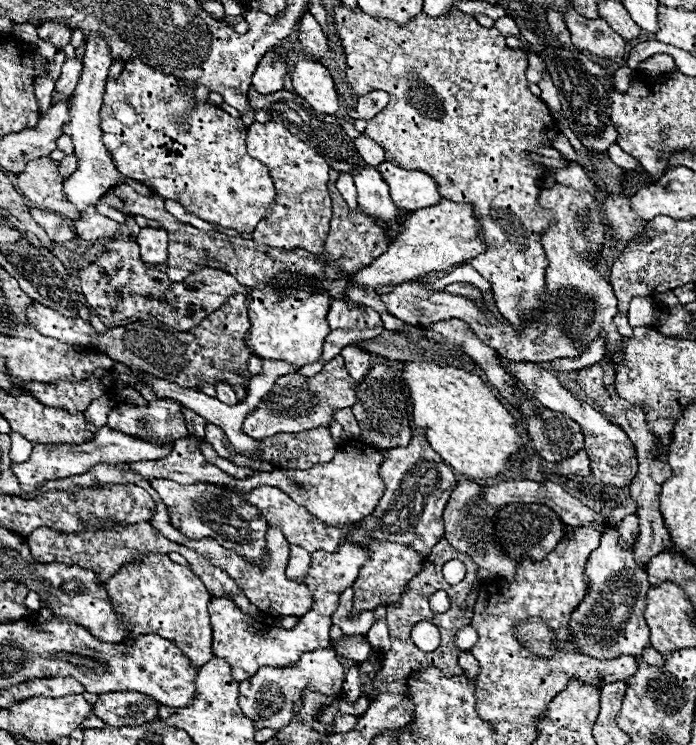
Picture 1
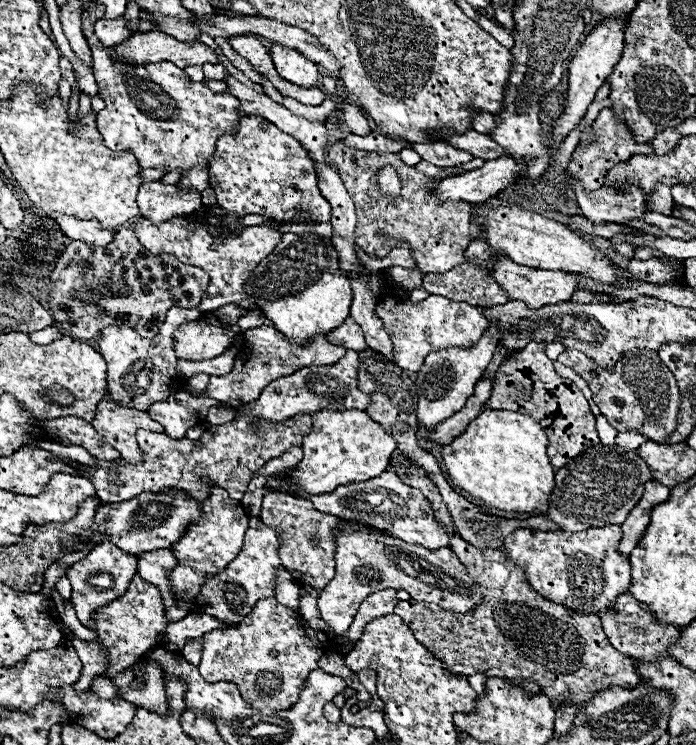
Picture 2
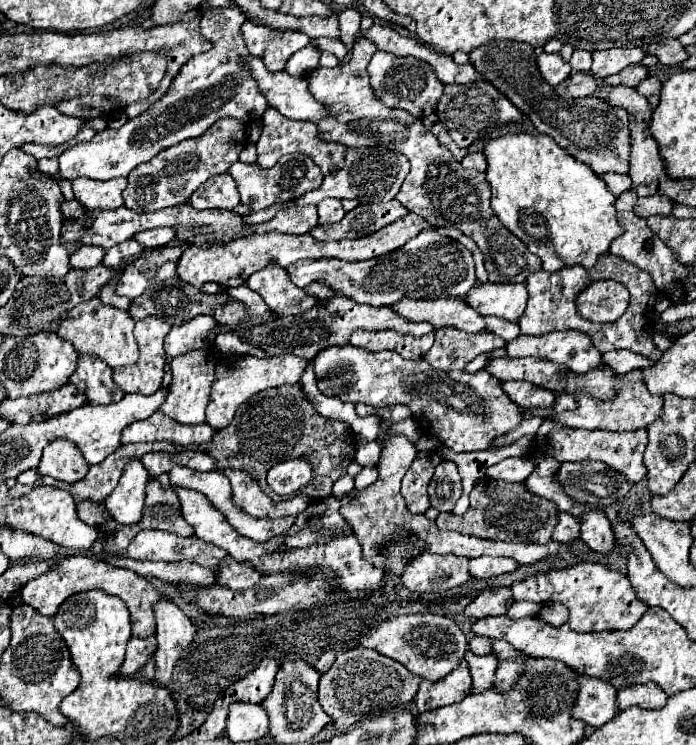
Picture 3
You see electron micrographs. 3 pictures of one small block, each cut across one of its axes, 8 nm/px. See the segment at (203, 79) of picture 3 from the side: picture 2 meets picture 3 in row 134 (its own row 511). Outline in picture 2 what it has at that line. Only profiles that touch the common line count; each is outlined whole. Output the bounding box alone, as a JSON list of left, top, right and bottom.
[72,492,200,556]

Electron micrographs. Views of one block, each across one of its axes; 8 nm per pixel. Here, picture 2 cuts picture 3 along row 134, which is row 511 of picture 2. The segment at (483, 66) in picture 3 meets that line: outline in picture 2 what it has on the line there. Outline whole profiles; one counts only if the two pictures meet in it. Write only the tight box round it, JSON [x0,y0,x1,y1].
[544,444,652,532]

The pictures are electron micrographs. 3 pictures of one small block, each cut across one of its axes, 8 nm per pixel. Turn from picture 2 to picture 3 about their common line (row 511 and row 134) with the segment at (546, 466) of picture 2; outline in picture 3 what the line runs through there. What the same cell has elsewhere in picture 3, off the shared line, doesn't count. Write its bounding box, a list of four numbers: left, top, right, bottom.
[482,132,622,272]

